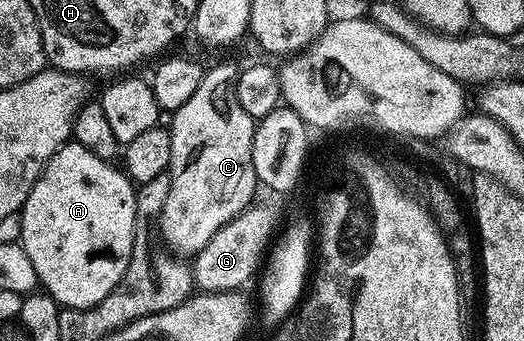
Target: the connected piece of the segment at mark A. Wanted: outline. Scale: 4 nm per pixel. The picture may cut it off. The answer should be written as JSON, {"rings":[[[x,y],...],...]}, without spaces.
{"rings":[[[74,141],[64,143],[63,148],[57,153],[53,153],[51,160],[43,166],[43,171],[37,177],[37,181],[31,187],[31,192],[27,194],[27,199],[23,203],[21,212],[23,216],[23,220],[21,221],[21,233],[23,237],[21,242],[25,253],[29,253],[29,261],[33,261],[33,269],[37,269],[37,277],[39,278],[42,290],[54,298],[57,304],[63,307],[92,307],[93,305],[97,305],[97,301],[101,301],[101,297],[105,297],[114,289],[117,281],[121,281],[121,277],[129,265],[131,256],[136,254],[137,251],[137,244],[133,237],[136,190],[136,184],[132,183],[114,162],[89,153],[89,149],[85,149],[85,145]]]}

